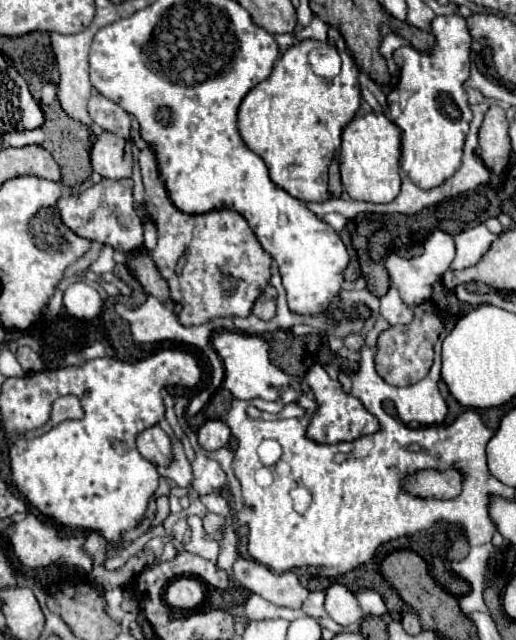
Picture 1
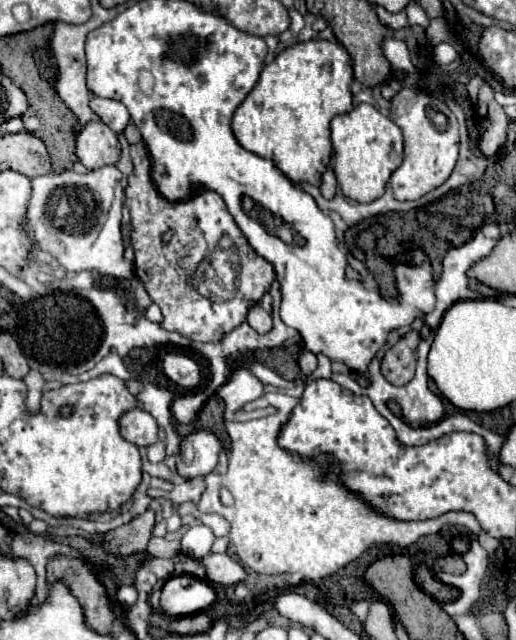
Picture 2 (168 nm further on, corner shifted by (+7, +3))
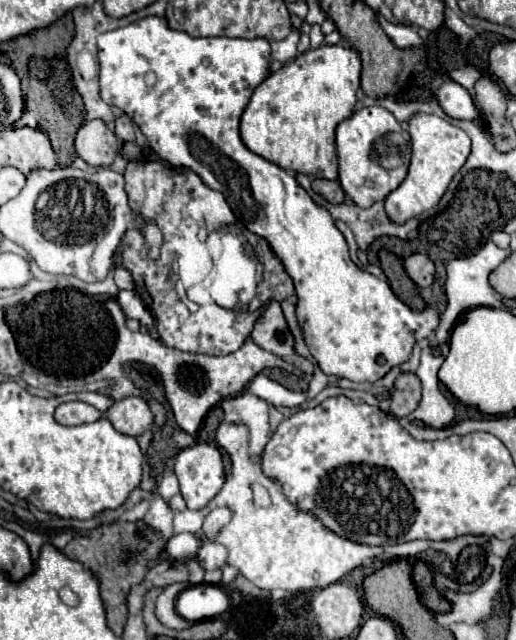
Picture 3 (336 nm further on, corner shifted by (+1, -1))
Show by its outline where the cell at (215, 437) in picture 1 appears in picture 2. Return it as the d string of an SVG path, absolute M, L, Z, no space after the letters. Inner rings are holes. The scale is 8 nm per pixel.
M196 430L182 438L182 452L176 462L178 472L186 478L204 476L214 470L220 452L220 440L210 430Z

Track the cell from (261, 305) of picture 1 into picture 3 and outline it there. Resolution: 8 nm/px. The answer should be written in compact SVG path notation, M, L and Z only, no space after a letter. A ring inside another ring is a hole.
M272 302L264 310L260 320L254 324L254 330L250 336L260 348L264 348L264 350L280 356L282 360L294 364L304 374L312 374L312 370L314 370L312 362L304 360L294 350L294 336L286 324L286 318L284 318L278 302Z

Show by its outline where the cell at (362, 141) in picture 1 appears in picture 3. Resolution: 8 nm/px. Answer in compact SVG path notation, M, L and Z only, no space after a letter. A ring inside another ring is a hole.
M368 106L338 124L336 152L340 186L360 208L370 208L374 202L384 200L404 180L410 164L410 134L388 110Z

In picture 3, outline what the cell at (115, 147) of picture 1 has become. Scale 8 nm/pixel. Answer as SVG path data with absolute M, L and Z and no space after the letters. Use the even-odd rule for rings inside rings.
M90 120L76 134L76 154L90 166L106 168L118 154L118 138L102 120Z

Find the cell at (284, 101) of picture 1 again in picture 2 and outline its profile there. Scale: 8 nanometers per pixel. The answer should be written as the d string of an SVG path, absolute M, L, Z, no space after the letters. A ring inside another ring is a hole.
M308 40L288 46L264 66L258 84L236 108L234 136L248 152L272 160L288 180L320 186L332 154L330 120L354 108L350 84L352 64L340 44Z

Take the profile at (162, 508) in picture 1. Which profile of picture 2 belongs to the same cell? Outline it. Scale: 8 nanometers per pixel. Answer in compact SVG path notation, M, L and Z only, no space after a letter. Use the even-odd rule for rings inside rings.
M146 510L144 514L136 516L132 522L106 532L102 538L104 550L114 556L130 556L130 554L146 552L154 528L154 516L156 516L154 510Z

